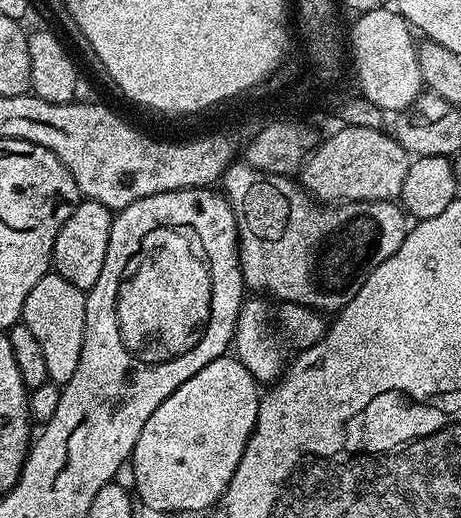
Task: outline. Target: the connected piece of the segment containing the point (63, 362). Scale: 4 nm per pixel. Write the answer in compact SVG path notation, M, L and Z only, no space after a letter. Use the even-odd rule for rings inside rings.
M49 272L30 288L26 296L22 324L34 332L42 348L42 356L46 359L48 380L63 384L74 376L74 368L78 368L78 356L82 356L82 340L86 332L86 294L74 288L70 280L62 280L55 272Z

